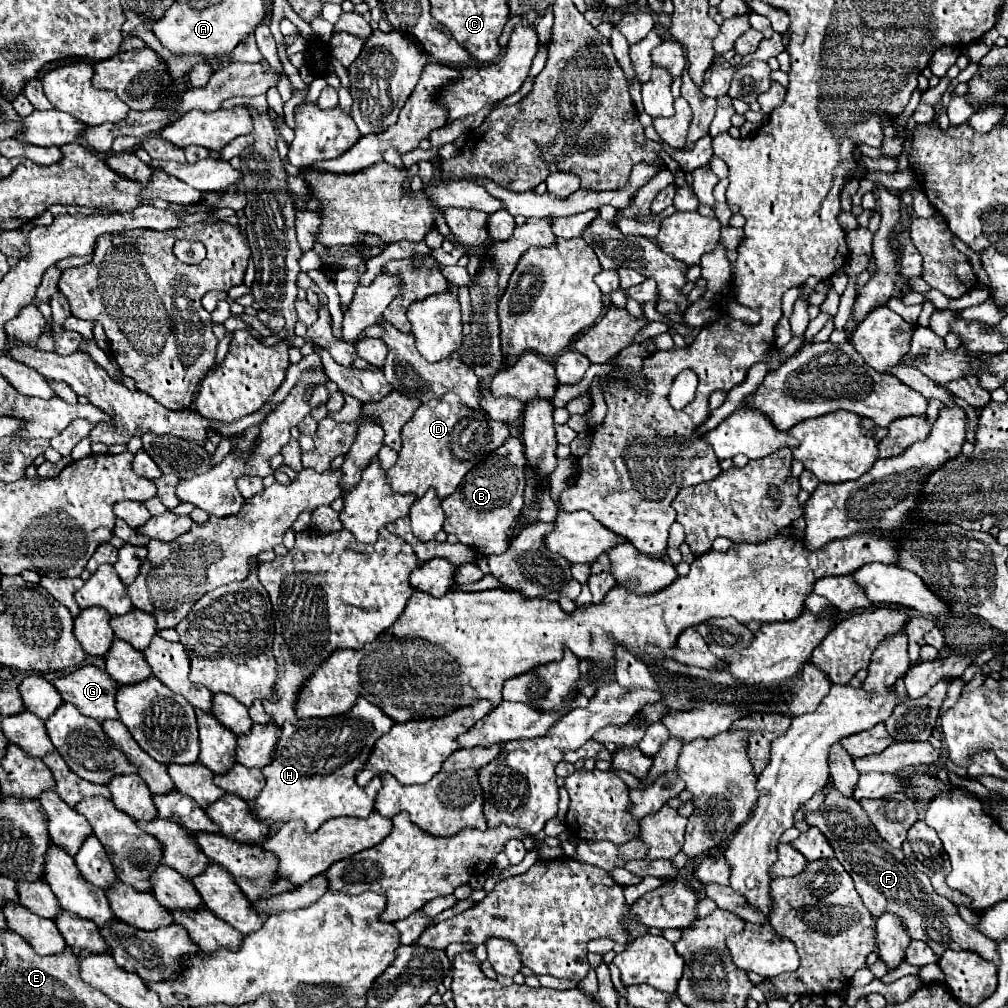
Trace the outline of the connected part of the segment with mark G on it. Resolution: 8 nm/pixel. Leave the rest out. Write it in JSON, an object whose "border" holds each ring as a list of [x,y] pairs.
{"border":[[[84,665],[56,681],[52,685],[60,691],[66,703],[78,707],[78,711],[96,721],[116,719],[114,695],[118,685],[106,671],[100,671],[94,665]]]}

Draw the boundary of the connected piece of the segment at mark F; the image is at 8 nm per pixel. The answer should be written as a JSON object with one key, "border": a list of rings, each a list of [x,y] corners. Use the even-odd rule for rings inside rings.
{"border":[[[832,789],[828,791],[820,811],[814,815],[808,815],[806,823],[816,825],[832,843],[836,859],[844,865],[844,869],[854,879],[856,891],[860,893],[866,909],[874,917],[886,911],[900,915],[904,925],[908,927],[910,937],[928,943],[938,957],[944,955],[944,951],[950,947],[950,949],[974,951],[982,959],[992,961],[994,965],[1000,965],[996,941],[988,939],[986,935],[980,935],[980,931],[976,931],[972,925],[962,921],[956,905],[934,891],[928,875],[918,871],[916,865],[906,859],[902,849],[890,847],[876,833],[874,825],[870,823],[870,819],[866,817],[864,809],[860,807],[856,799],[844,797],[840,791]]]}

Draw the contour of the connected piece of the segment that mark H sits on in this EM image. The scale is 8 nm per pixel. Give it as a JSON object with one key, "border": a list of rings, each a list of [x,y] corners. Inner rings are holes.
{"border":[[[362,697],[346,715],[302,719],[296,725],[284,723],[276,757],[262,769],[266,787],[254,799],[254,815],[272,825],[302,821],[310,833],[332,817],[368,817],[374,809],[374,801],[360,797],[354,773],[368,759],[376,739],[392,725],[394,721],[388,719],[388,715]]]}

